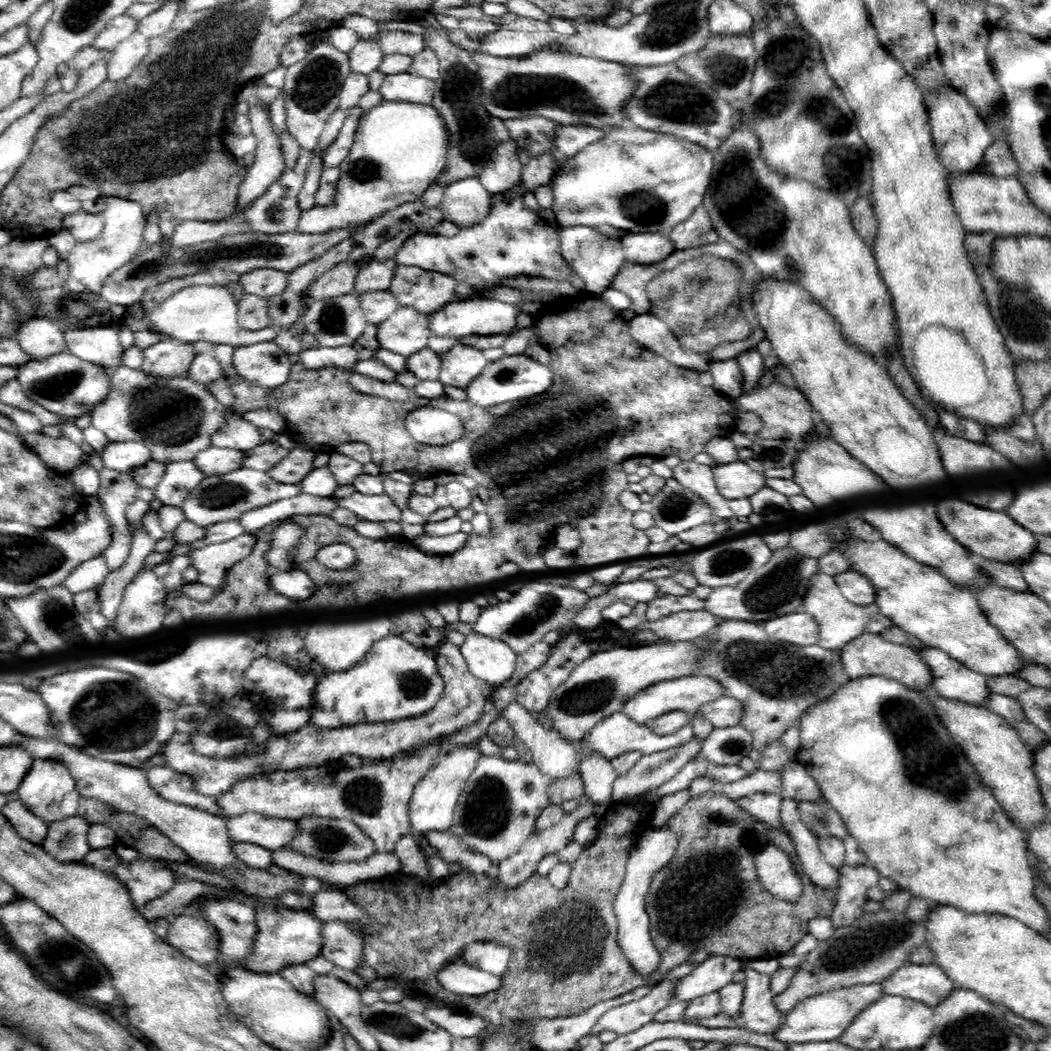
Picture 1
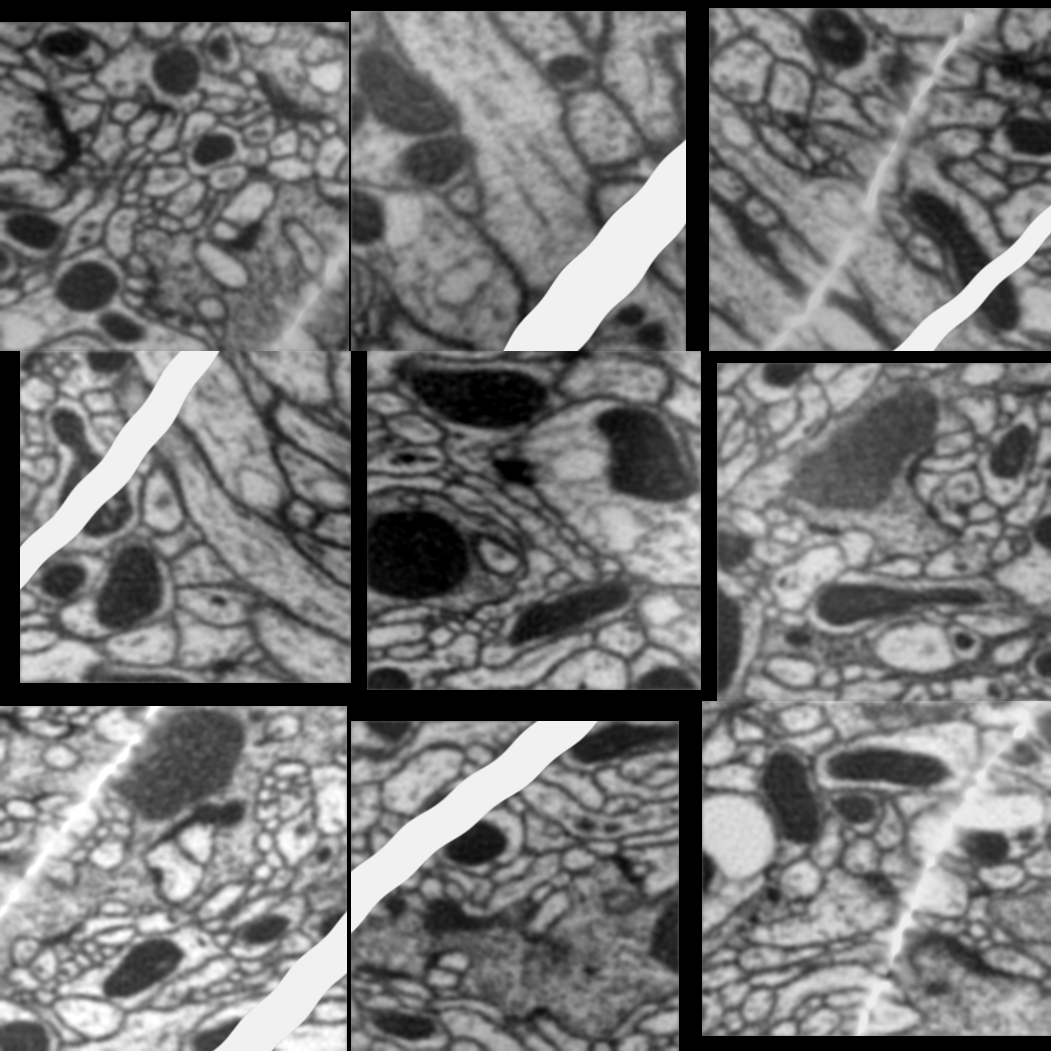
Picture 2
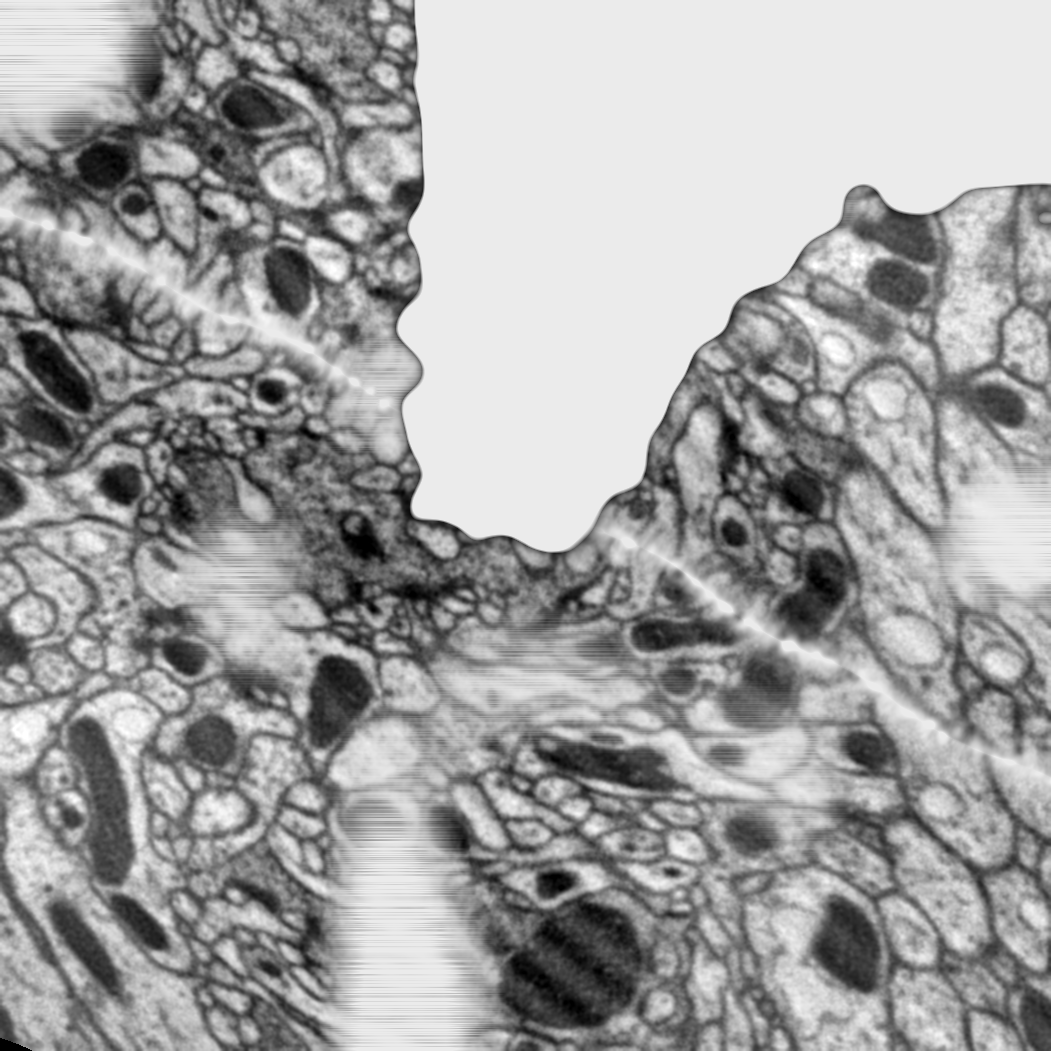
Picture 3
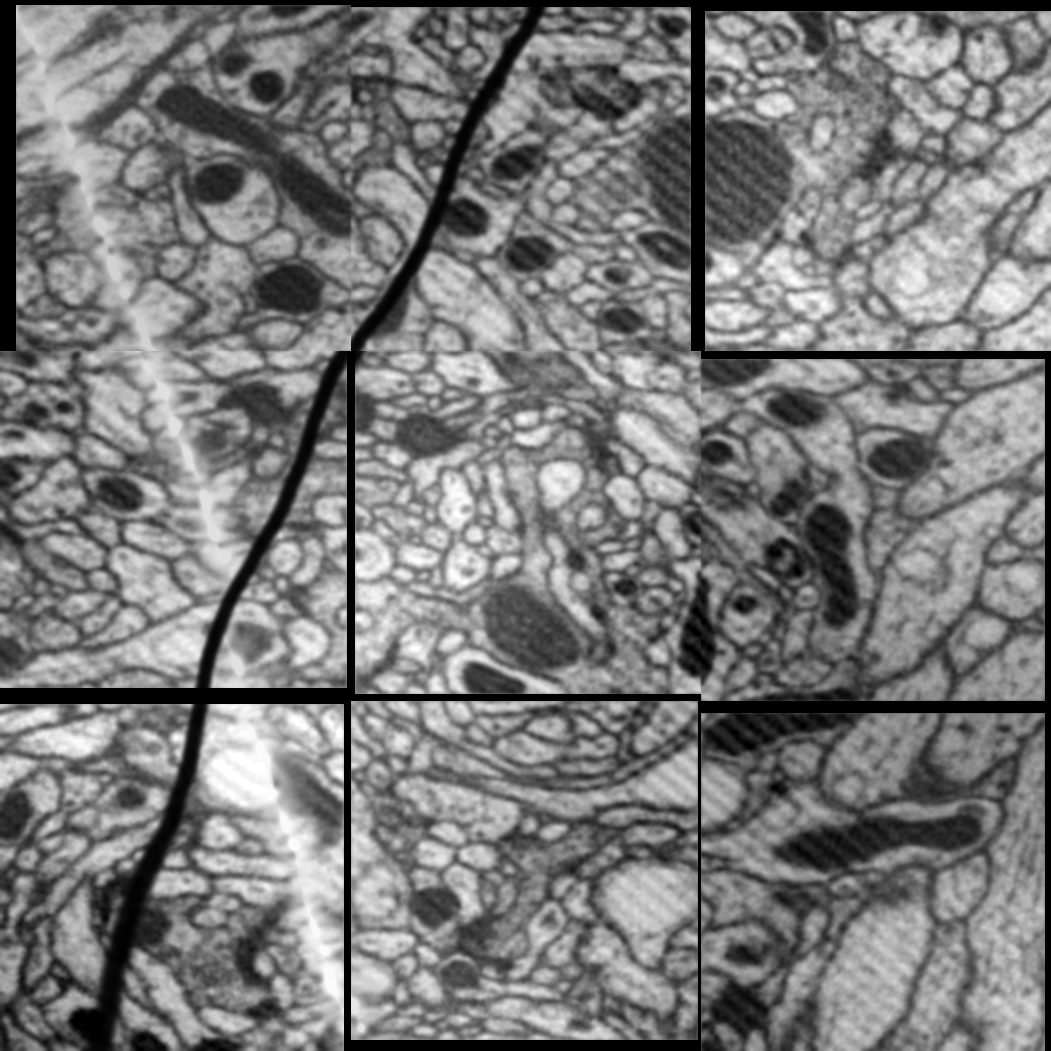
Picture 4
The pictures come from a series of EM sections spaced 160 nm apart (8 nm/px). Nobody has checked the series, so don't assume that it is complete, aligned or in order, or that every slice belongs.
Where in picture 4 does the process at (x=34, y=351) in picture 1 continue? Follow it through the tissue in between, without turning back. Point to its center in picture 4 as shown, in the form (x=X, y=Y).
(x=130, y=620)

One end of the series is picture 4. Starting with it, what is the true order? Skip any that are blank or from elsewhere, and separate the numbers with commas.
4, 3, 2, 1

